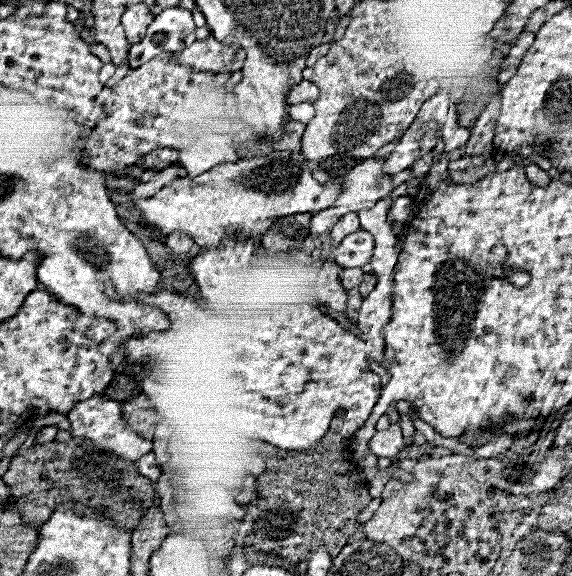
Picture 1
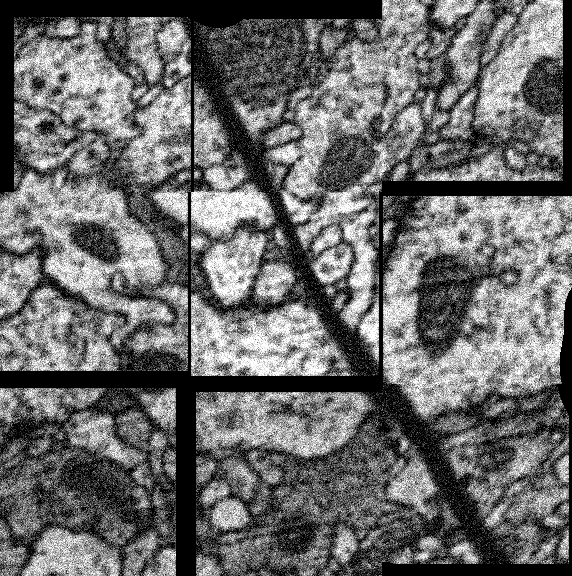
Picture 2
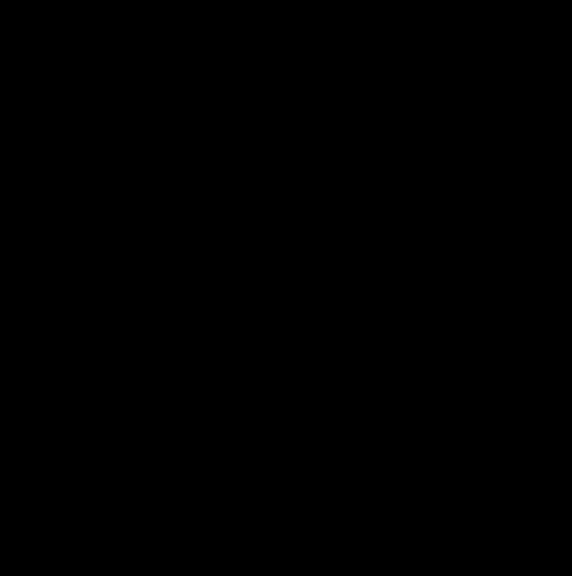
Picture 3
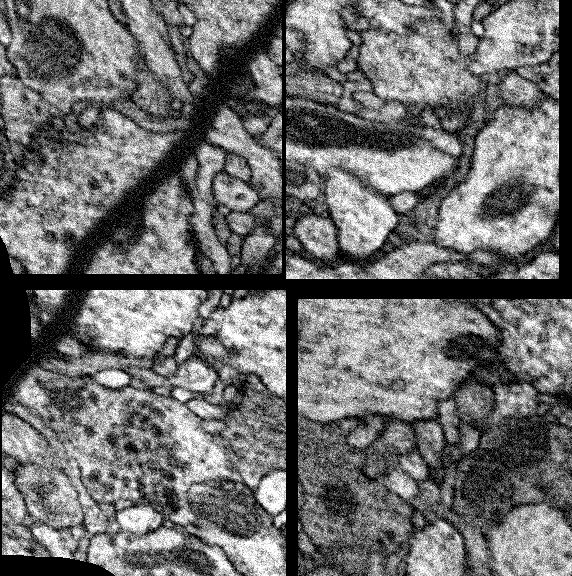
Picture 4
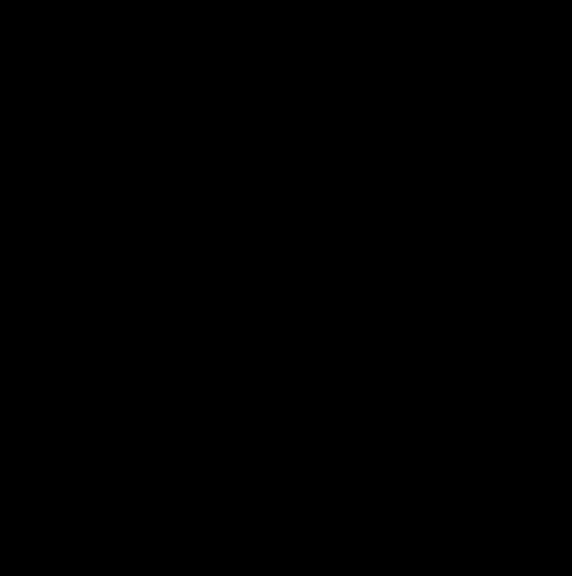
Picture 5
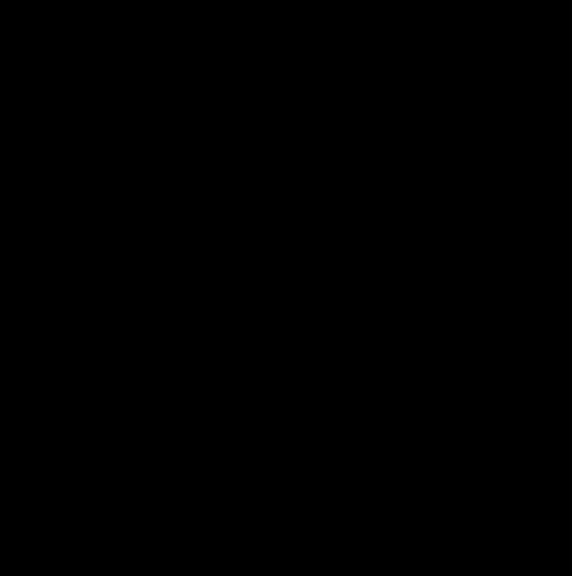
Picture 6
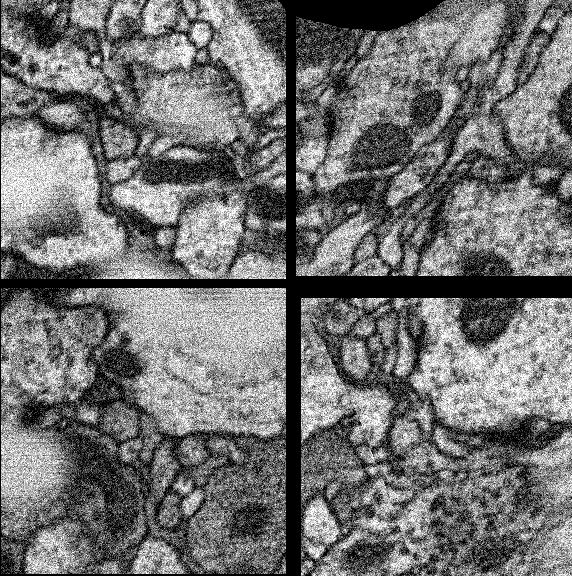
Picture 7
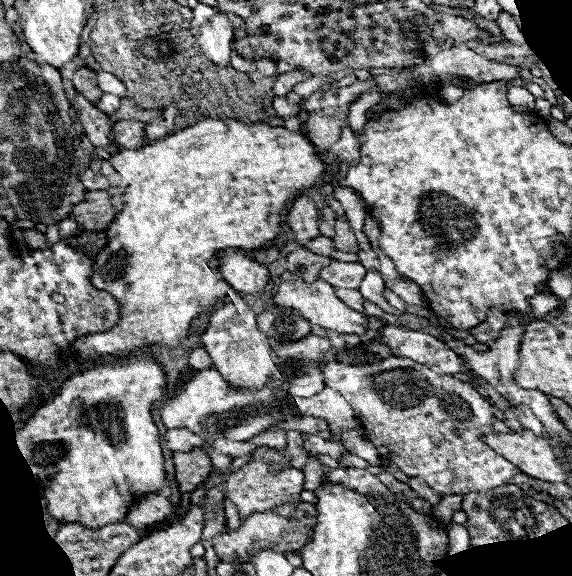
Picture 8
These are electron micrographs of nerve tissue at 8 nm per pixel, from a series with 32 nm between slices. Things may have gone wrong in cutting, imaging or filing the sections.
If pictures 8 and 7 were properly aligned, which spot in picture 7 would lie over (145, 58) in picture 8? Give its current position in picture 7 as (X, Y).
(232, 516)

